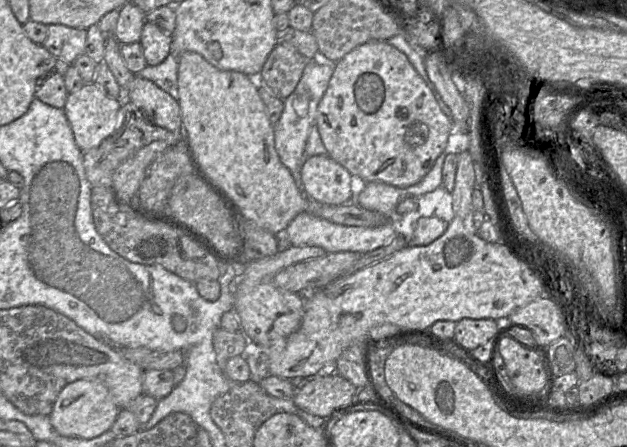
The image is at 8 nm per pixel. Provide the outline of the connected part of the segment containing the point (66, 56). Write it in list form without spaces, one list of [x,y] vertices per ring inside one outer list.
[[[66,25],[48,26],[48,36],[42,44],[57,59],[69,64],[86,51],[87,29],[76,29]]]

